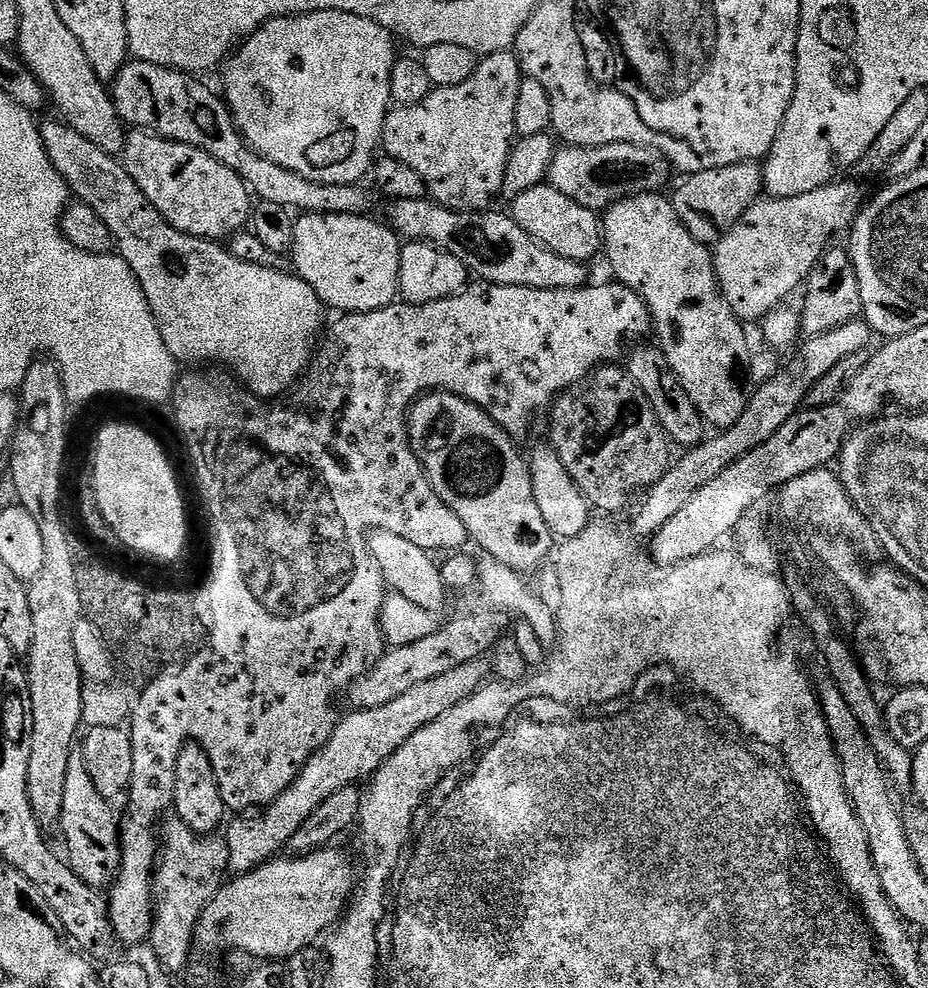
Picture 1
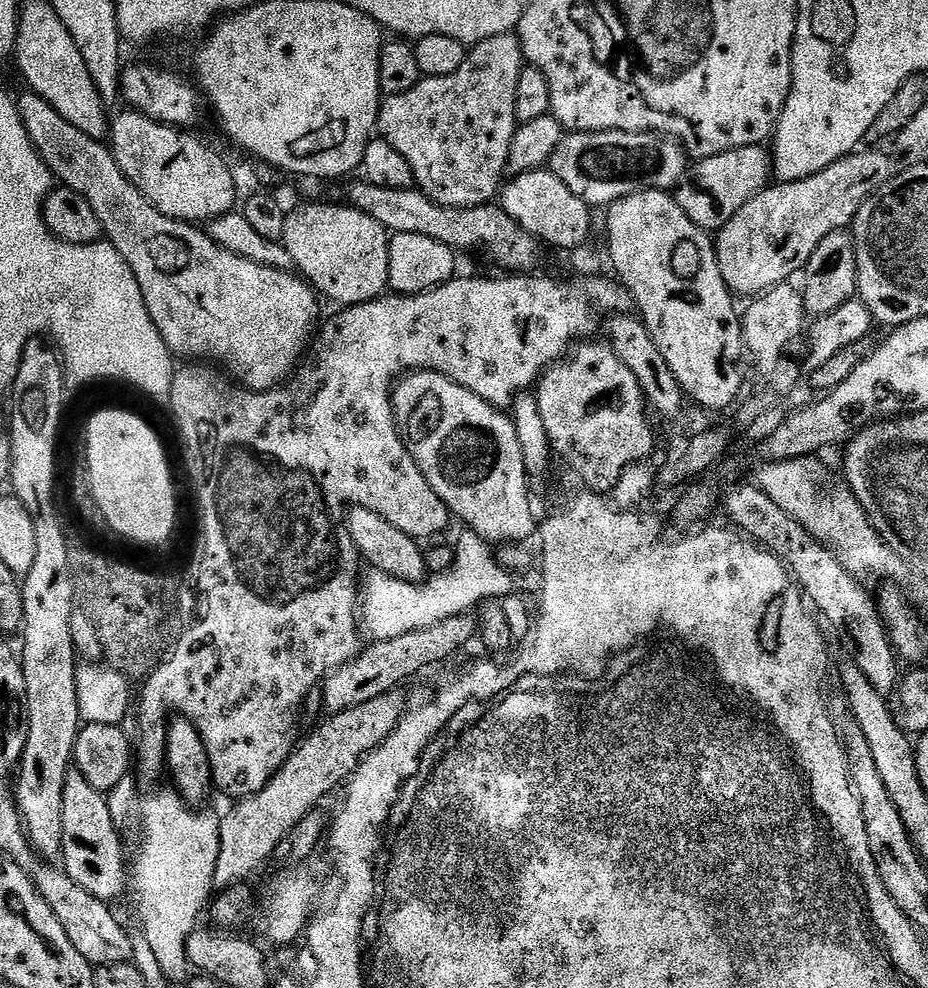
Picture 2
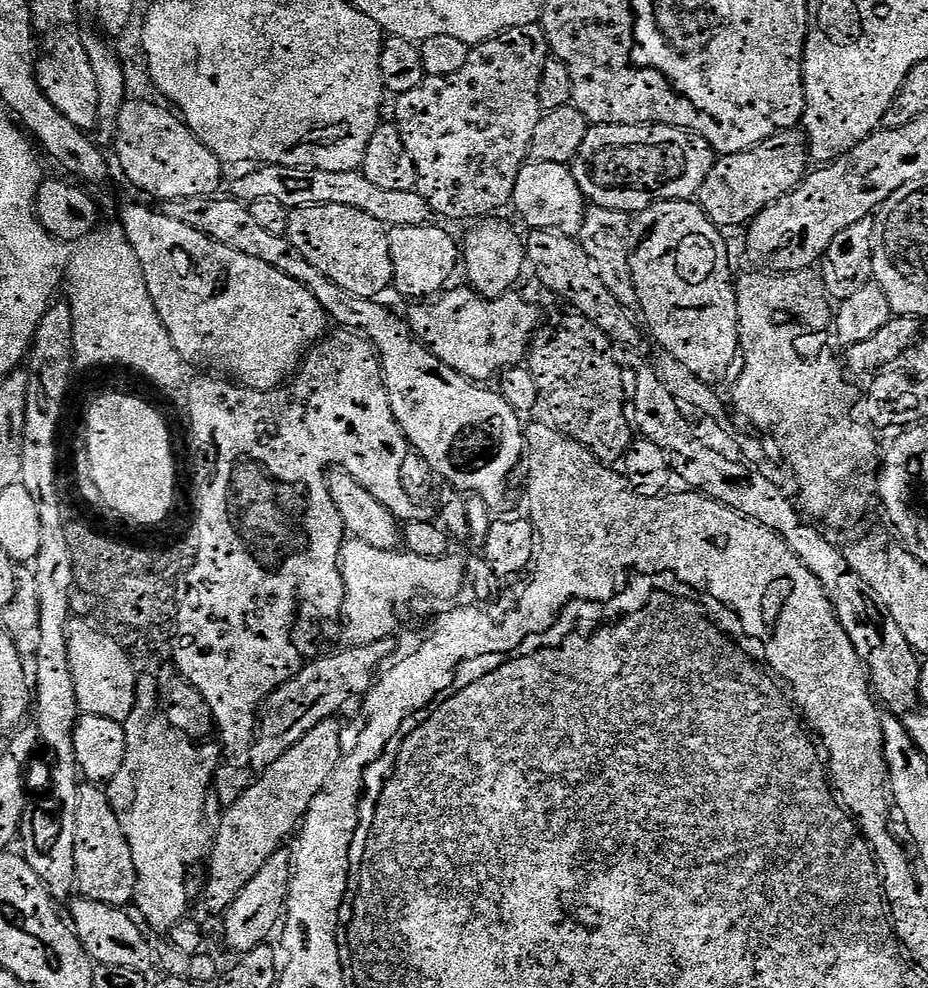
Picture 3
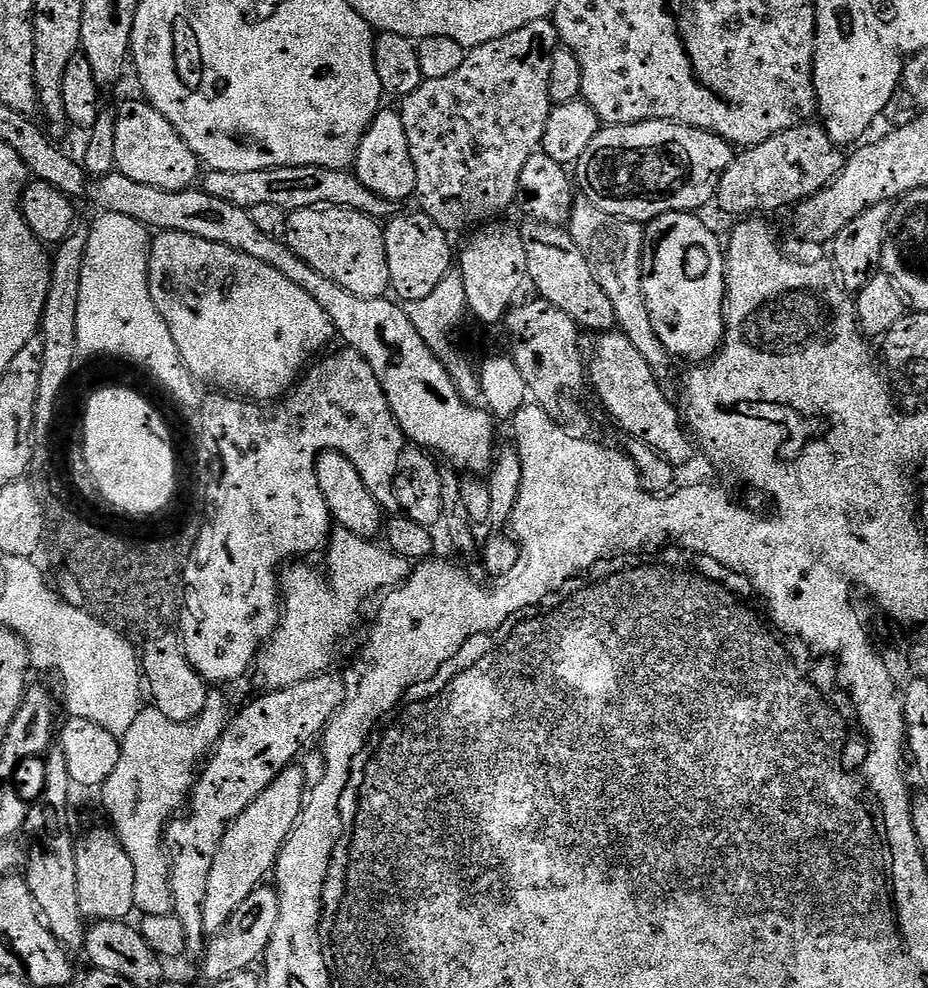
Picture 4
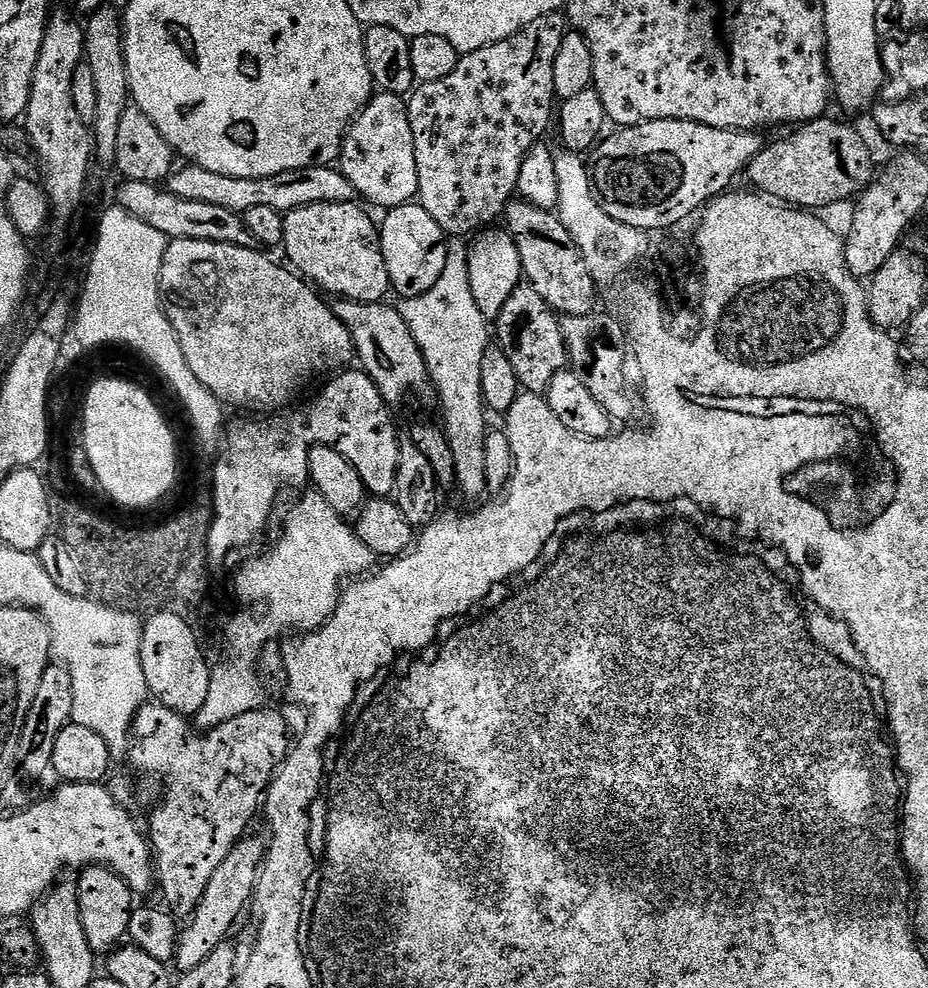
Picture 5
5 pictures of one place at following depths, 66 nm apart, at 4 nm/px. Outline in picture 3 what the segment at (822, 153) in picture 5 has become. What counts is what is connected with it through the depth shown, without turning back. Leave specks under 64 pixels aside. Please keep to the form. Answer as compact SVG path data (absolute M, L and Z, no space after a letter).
M800 130L779 132L766 142L745 152L721 155L702 182L698 203L713 224L721 230L747 225L760 212L790 194L810 172L810 153L805 133Z

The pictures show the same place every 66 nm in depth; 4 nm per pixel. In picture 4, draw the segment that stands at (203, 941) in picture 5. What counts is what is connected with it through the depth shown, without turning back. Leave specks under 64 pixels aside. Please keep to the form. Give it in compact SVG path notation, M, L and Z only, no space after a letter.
M289 766L250 802L247 810L231 824L222 838L219 850L214 854L214 866L210 866L210 878L206 882L206 902L202 902L202 926L205 933L220 932L230 922L234 910L250 898L250 894L262 885L262 873L270 868L272 857L280 842L292 832L294 820L302 809L300 797L306 793L304 776Z

